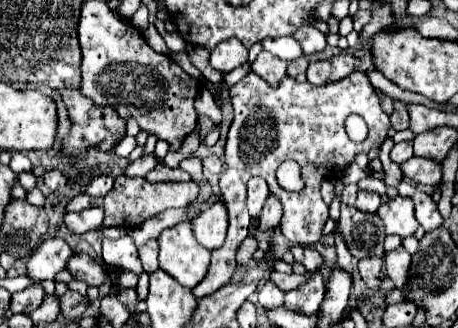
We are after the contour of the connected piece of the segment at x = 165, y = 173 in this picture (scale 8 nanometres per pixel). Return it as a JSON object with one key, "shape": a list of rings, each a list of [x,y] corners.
{"shape":[[[159,163],[159,167],[155,167],[155,171],[149,171],[145,175],[145,179],[147,181],[155,181],[155,183],[159,183],[159,181],[173,181],[173,171],[181,171],[181,169],[171,169],[165,163]]]}

